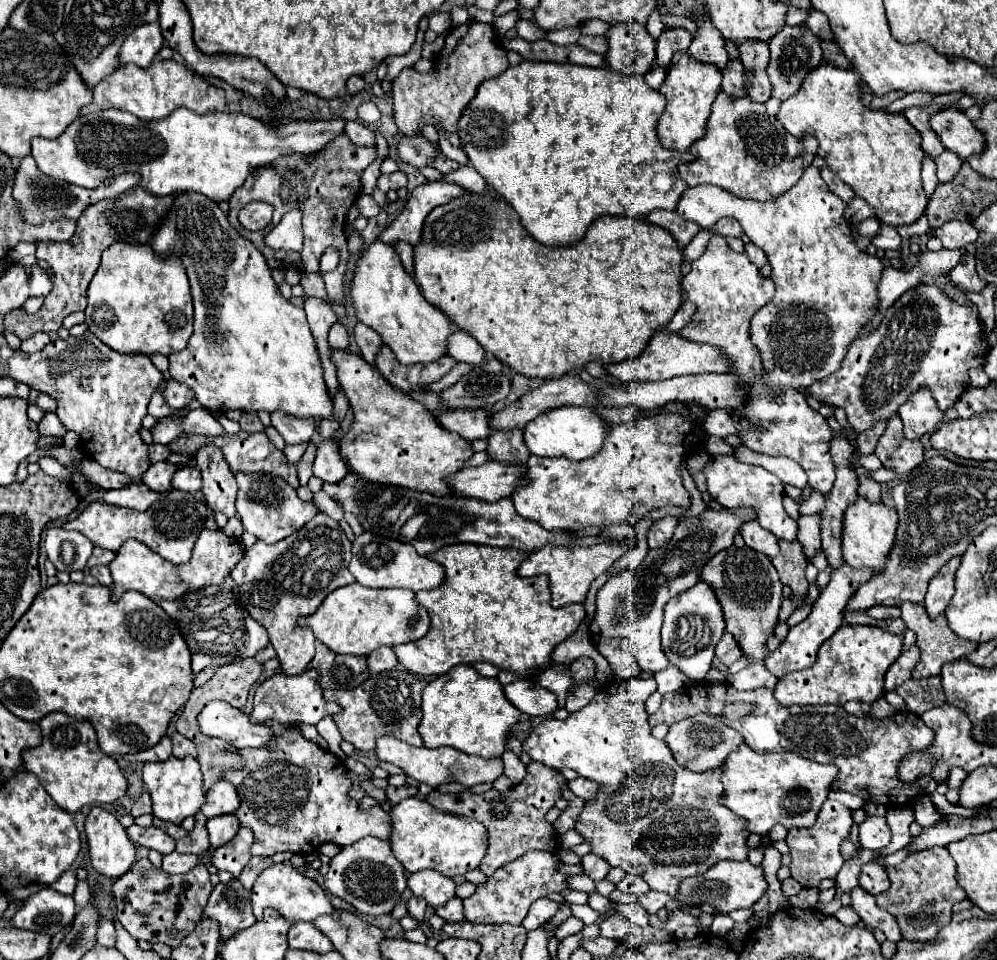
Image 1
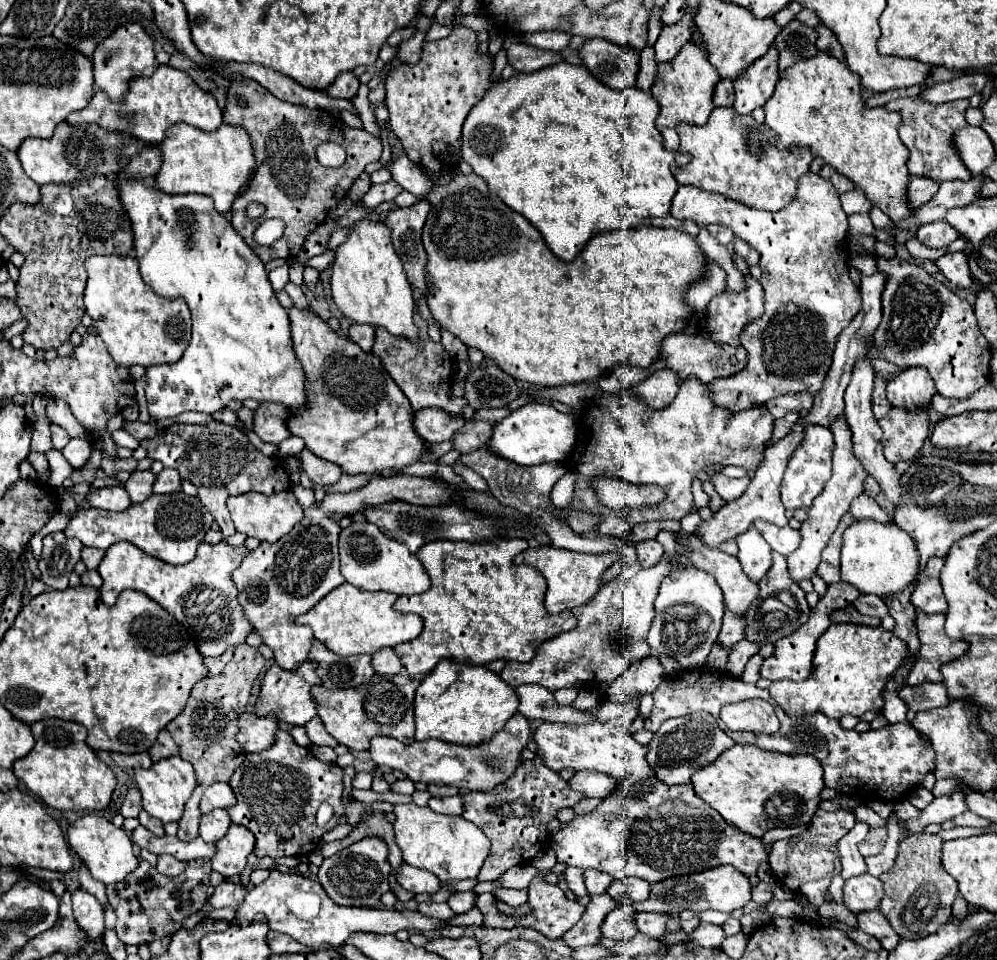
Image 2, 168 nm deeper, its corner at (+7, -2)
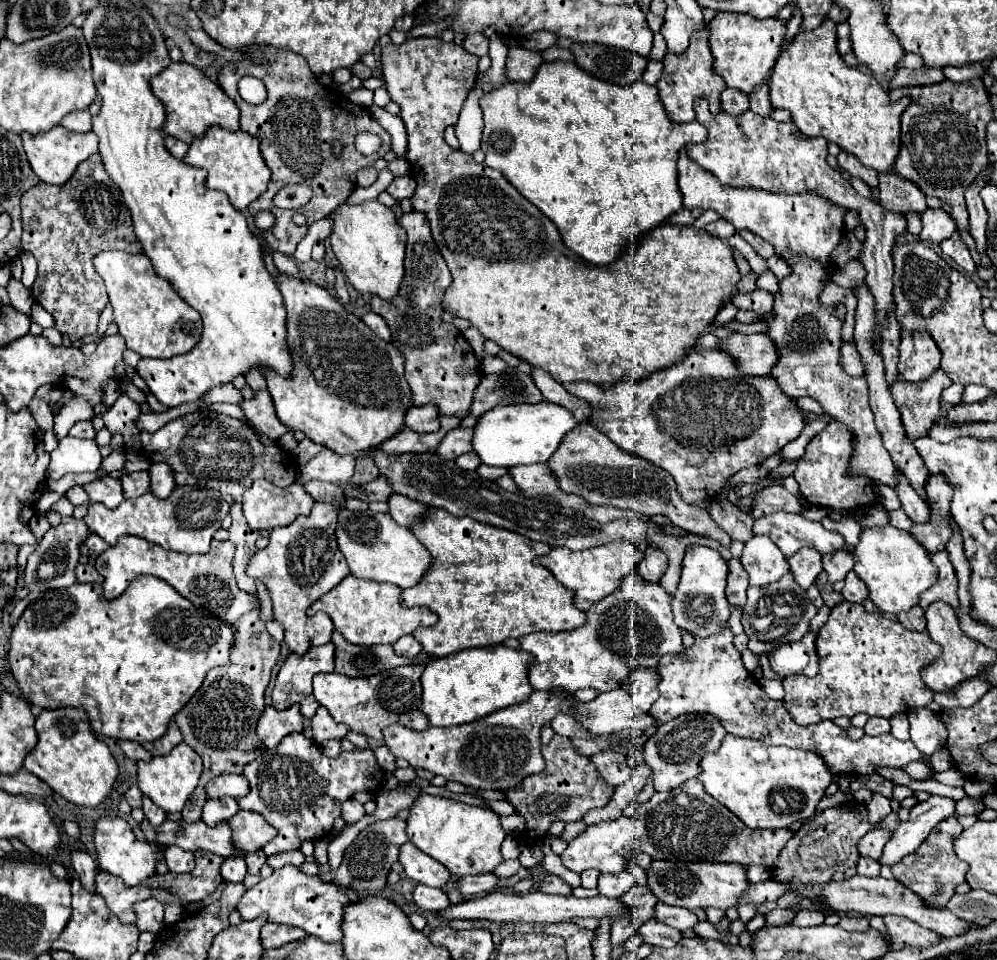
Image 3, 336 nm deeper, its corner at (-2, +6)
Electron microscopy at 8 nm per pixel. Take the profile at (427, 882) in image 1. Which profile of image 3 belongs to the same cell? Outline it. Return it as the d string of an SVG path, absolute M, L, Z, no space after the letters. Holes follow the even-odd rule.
M412 843L400 847L400 863L410 879L428 887L444 887L450 879L450 871L442 863L428 857Z

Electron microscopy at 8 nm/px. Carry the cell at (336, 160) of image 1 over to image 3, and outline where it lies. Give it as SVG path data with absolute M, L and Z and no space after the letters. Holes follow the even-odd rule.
M250 47L256 57L268 59L266 63L260 65L250 65L250 63L226 63L220 69L220 85L226 91L226 95L238 105L240 109L240 127L260 141L260 151L266 161L266 165L272 171L272 179L268 183L268 189L248 205L248 213L256 217L260 211L270 211L276 217L274 227L268 231L262 231L264 245L268 253L284 253L292 255L298 241L306 235L308 225L314 221L326 217L332 213L338 205L342 205L348 195L356 187L356 173L362 167L372 165L376 159L382 159L384 153L390 151L390 135L378 125L378 121L370 115L366 107L354 105L346 95L336 93L336 89L326 89L316 83L316 77L308 69L308 63L304 57L284 51L284 49L274 49L274 47ZM252 75L264 81L268 89L268 99L262 105L248 105L236 91L236 83L244 77ZM362 131L376 133L382 139L382 147L366 157L360 155L354 147L354 137ZM342 141L344 149L340 155L334 155L332 143ZM306 183L314 191L312 199L300 207L298 211L306 215L306 225L298 227L292 223L292 213L294 209L278 209L272 205L272 197L286 185L298 185Z

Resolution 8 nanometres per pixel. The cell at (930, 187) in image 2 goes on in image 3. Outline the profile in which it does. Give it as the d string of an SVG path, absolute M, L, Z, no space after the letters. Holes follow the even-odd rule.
M878 175L880 179L880 201L886 209L896 209L898 213L906 211L926 211L926 195L920 191L920 187L914 181L908 181L900 175Z

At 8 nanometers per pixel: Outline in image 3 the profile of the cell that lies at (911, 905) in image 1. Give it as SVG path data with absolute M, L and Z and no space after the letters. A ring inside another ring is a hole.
M952 815L940 821L940 825L932 829L932 833L924 839L924 843L914 853L906 855L896 865L892 865L894 879L906 885L910 891L914 891L930 909L944 909L952 899L956 887L964 881L964 875L968 871L968 865L960 861L952 849L952 841L958 837L960 831L962 831L962 825Z

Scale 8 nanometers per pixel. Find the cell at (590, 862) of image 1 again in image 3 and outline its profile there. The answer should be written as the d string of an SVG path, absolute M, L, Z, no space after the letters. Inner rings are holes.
M628 871L622 873L602 873L598 879L598 891L604 897L622 897L630 887L634 885L634 879Z

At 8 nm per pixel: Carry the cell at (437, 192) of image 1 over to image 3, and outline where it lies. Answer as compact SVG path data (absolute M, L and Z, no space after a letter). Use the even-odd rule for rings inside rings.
M422 211L404 213L398 223L408 233L406 245L406 275L396 301L382 301L372 297L370 307L384 317L392 331L392 343L406 359L406 381L412 389L414 405L438 405L442 415L464 419L470 413L472 393L480 383L480 377L466 377L468 371L480 371L476 355L462 333L440 319L444 291L452 283L452 275L440 255L432 235L430 223Z

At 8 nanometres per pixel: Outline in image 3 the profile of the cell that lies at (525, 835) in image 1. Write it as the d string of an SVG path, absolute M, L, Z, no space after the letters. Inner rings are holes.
M554 735L552 741L546 747L542 747L542 757L546 761L542 773L528 775L514 789L502 791L504 801L508 801L516 809L516 813L524 817L526 821L524 837L530 843L540 843L542 837L548 835L548 829L554 821L568 823L568 821L582 819L586 811L594 807L604 807L614 795L614 787L604 785L604 781L596 777L596 769L592 769L590 759L578 755L574 747L570 749L568 737Z

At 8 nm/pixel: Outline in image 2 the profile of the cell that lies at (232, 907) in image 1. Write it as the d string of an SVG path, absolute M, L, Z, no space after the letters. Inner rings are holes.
M223 881L215 887L215 893L213 897L209 899L211 901L211 907L215 909L221 909L221 907L233 907L237 909L241 903L243 903L243 885L237 885L237 883L231 883L231 881Z

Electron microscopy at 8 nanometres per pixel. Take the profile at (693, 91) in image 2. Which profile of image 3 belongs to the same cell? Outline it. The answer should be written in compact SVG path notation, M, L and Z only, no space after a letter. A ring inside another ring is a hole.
M706 29L692 33L690 45L684 53L680 53L680 55L666 53L664 55L664 71L662 71L662 77L658 79L656 87L660 91L660 99L662 99L662 105L668 113L668 117L672 117L672 121L676 121L676 123L690 123L694 119L692 103L698 97L708 99L712 113L720 111L720 93L726 87L726 83L722 81L722 77L718 73L714 73L714 57L712 57L712 51L708 45Z

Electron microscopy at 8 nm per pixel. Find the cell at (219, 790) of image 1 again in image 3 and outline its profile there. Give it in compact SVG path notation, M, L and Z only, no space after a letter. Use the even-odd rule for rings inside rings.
M220 775L206 785L206 793L210 799L220 797L242 797L248 795L248 779L244 775Z

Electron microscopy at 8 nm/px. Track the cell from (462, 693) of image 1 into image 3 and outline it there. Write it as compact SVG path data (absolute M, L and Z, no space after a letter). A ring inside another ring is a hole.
M506 645L464 649L448 657L430 659L422 673L422 711L430 725L452 727L478 721L512 705L520 705L534 691L528 681L530 661L532 657L528 653Z

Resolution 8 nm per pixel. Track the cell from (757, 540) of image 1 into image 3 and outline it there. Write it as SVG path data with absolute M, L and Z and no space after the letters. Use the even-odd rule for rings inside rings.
M754 535L740 557L746 573L750 575L750 585L770 585L778 581L788 569L788 559L766 535Z

